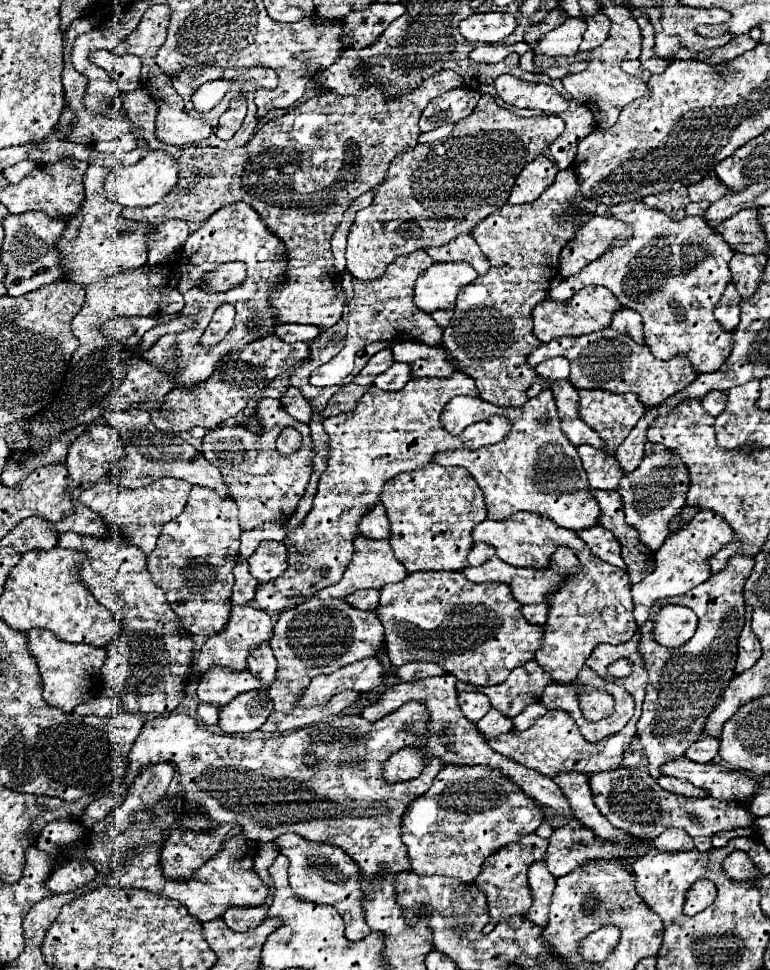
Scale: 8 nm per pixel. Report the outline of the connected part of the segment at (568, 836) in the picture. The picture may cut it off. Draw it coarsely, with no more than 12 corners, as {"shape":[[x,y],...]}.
{"shape":[[582,822],[554,830],[544,860],[552,876],[590,860],[632,860],[652,842],[604,842]]}

